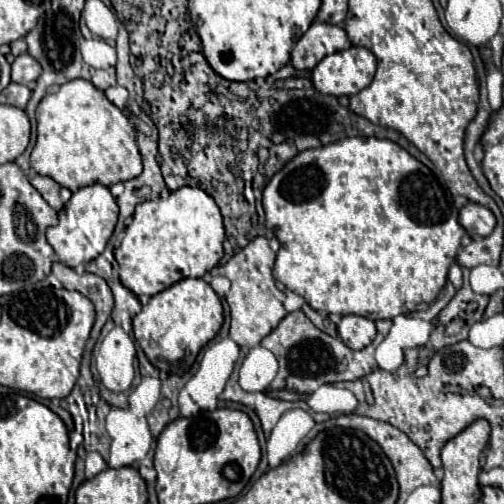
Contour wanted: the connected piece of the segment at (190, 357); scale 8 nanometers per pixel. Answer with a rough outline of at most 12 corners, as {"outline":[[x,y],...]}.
{"outline":[[202,278],[158,292],[132,320],[148,360],[184,374],[222,326]]}

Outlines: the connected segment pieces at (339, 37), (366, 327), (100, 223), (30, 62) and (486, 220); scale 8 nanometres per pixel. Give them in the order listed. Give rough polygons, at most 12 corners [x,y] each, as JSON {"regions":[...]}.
{"regions":[[[314,22],[292,50],[292,66],[312,70],[350,48],[340,26]],[[344,316],[338,336],[348,348],[372,344],[376,326],[362,316]],[[106,186],[72,194],[48,228],[48,244],[70,268],[88,264],[116,226]],[[30,54],[12,62],[12,82],[30,84],[42,68]],[[470,202],[458,222],[474,238],[492,234],[496,218],[486,206]]]}

